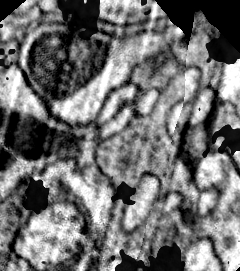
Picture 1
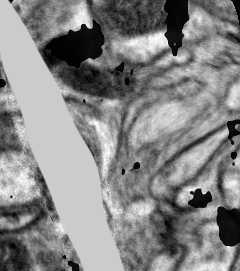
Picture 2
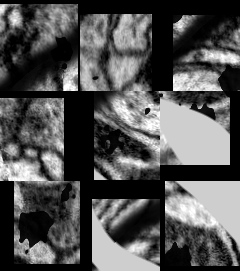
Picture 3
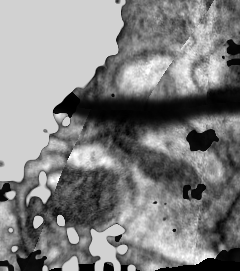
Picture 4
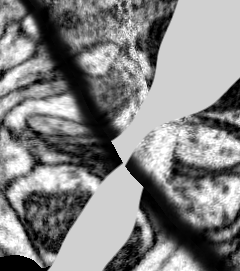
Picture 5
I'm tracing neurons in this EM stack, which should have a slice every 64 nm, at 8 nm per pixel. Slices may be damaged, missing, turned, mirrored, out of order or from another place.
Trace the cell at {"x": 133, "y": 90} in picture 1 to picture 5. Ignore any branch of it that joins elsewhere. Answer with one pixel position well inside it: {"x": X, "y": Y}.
{"x": 6, "y": 160}

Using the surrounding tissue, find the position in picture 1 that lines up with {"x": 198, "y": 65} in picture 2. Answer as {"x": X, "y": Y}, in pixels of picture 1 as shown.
{"x": 146, "y": 93}

